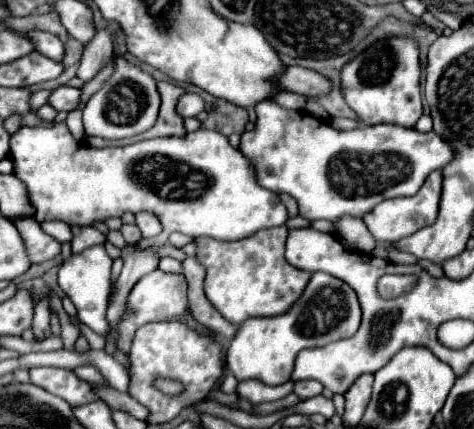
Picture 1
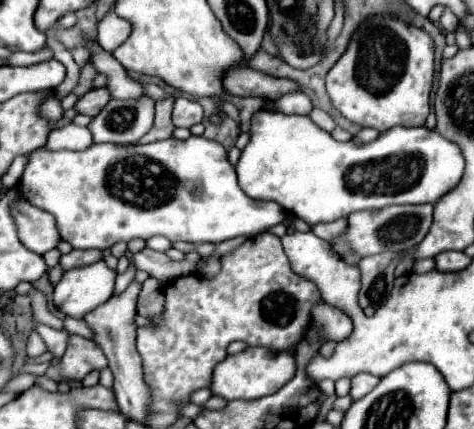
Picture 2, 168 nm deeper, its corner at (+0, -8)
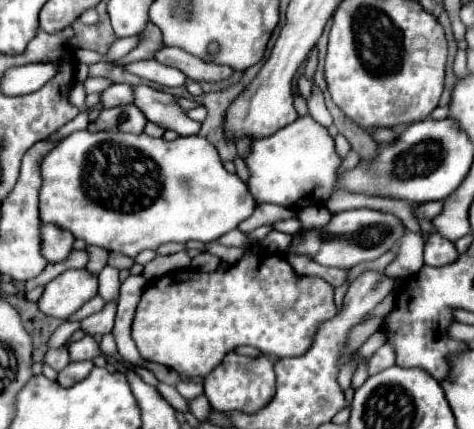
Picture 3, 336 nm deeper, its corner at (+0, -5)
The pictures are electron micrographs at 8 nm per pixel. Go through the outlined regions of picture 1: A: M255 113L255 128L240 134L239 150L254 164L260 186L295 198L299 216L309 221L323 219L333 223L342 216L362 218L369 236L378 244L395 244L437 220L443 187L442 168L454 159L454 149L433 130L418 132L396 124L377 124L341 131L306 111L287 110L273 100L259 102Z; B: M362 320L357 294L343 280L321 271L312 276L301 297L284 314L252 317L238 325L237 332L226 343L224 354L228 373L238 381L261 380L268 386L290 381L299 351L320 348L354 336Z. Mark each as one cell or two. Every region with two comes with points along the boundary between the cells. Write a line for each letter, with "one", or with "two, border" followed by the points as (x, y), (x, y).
A: two, border (441, 169), (434, 170), (412, 195), (383, 199), (361, 217)
B: one

